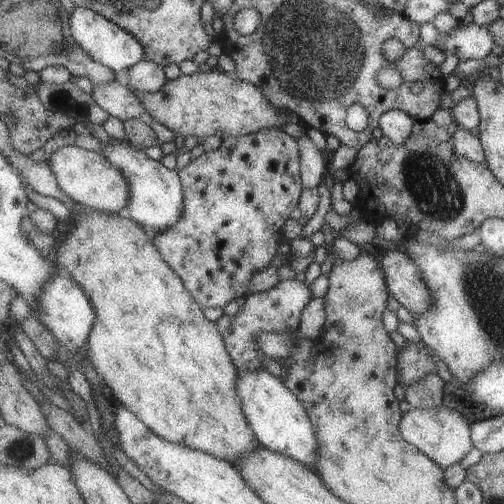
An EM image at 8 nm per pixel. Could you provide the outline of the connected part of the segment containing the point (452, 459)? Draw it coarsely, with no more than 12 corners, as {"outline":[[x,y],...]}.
{"outline":[[445,406],[404,413],[401,434],[447,470],[475,447]]}

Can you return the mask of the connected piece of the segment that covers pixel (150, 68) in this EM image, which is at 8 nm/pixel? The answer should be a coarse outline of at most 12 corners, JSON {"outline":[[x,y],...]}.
{"outline":[[147,58],[131,66],[128,85],[159,92],[169,80],[165,67]]}

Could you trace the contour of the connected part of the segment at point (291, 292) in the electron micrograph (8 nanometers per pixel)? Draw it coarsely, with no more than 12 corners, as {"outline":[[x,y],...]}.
{"outline":[[305,280],[250,293],[216,321],[239,372],[263,370],[257,334],[297,330]]}

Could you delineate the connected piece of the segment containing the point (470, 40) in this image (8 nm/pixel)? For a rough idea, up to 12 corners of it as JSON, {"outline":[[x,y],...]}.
{"outline":[[465,20],[438,46],[459,61],[486,59],[495,39],[488,27]]}

